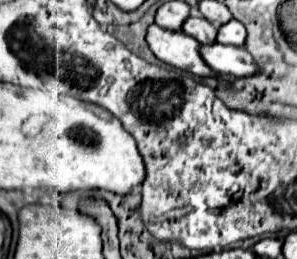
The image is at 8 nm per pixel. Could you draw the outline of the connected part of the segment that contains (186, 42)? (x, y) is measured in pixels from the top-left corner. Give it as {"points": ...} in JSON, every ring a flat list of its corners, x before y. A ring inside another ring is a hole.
{"points":[[153,22,147,28,145,40,157,60,161,60,163,64,191,72,195,76,215,76,215,72,201,60,197,52,197,40,187,36,185,32,165,30]]}

